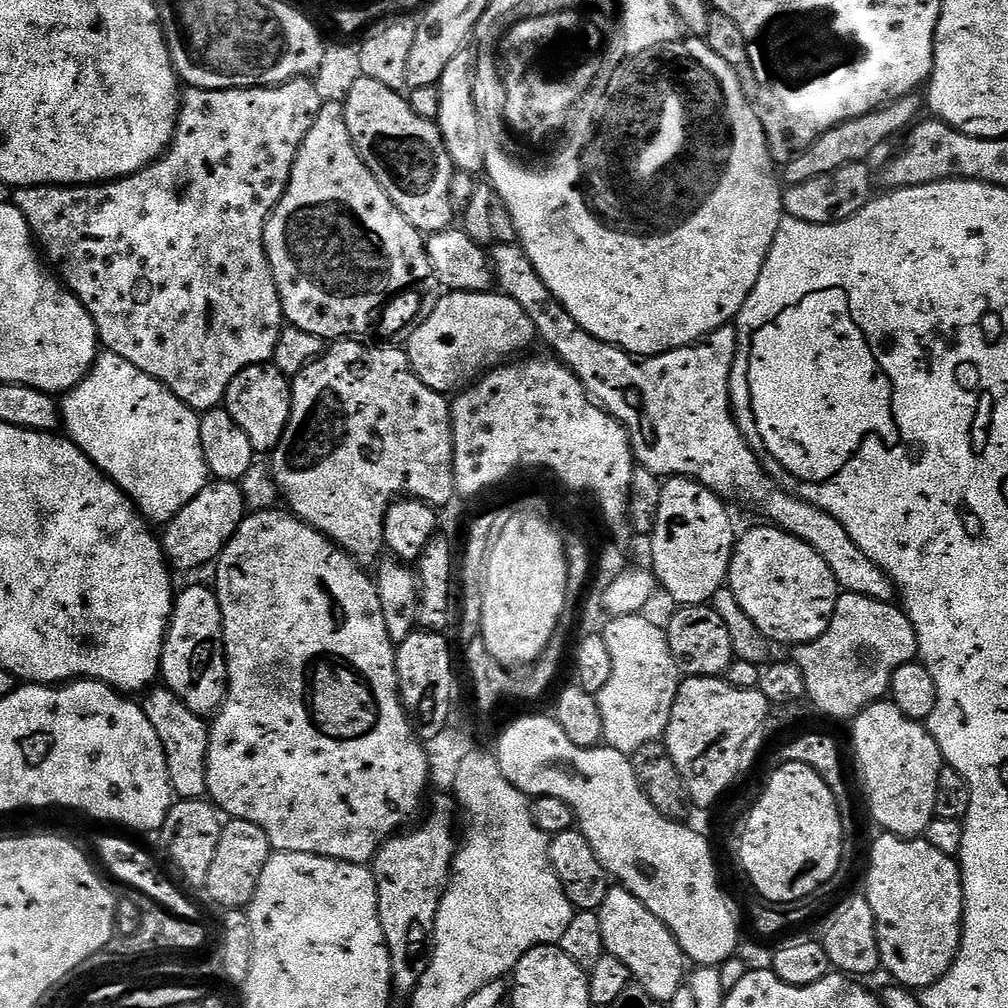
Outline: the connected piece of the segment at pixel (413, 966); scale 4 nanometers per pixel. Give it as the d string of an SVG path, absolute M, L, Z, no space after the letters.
M451 795L438 797L432 804L432 813L425 818L421 828L416 828L413 832L405 831L385 840L370 864L372 876L376 879L382 934L386 938L386 947L392 963L392 987L399 995L401 992L404 998L411 997L422 974L426 974L428 962L432 958L432 935L436 929L438 906L442 902L445 890L448 889L448 881L452 879L452 862L456 859L458 851L456 820L452 817L455 812L458 812L458 805Z

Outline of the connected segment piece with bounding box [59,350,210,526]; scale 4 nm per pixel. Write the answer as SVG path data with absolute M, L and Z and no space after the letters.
M101 351L84 382L63 393L59 409L67 439L78 445L100 471L132 499L145 521L167 525L210 482L206 458L202 454L198 413L187 408L165 384L138 370L134 362L118 358L118 354Z

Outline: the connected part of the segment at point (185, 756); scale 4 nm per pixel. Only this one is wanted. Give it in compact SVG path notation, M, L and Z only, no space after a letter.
M153 687L144 698L145 700L142 700L144 713L146 718L150 718L150 726L154 726L154 734L158 734L158 742L162 742L162 750L166 754L173 797L181 800L199 800L207 797L206 758L209 721L203 716L194 714L194 710L183 704L178 694L174 694L169 688Z

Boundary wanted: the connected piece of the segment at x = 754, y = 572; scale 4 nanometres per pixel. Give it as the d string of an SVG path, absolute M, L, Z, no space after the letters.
M764 527L768 528L752 528L737 539L726 586L769 641L791 646L812 644L828 628L836 609L834 574L809 544L781 528Z

